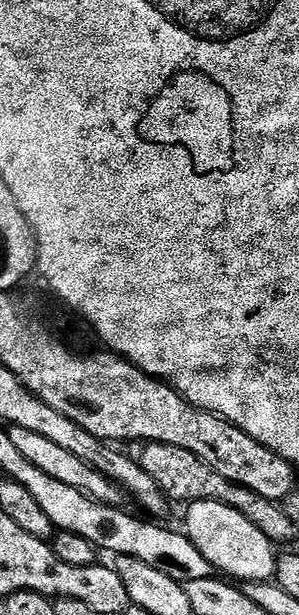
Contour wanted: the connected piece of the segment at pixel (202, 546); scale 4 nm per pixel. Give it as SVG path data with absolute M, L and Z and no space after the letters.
M192 501L186 509L187 538L194 543L197 551L201 551L201 555L209 559L214 570L220 574L228 573L228 575L223 574L228 578L236 577L231 579L239 583L269 581L274 578L276 546L241 511L220 501Z

